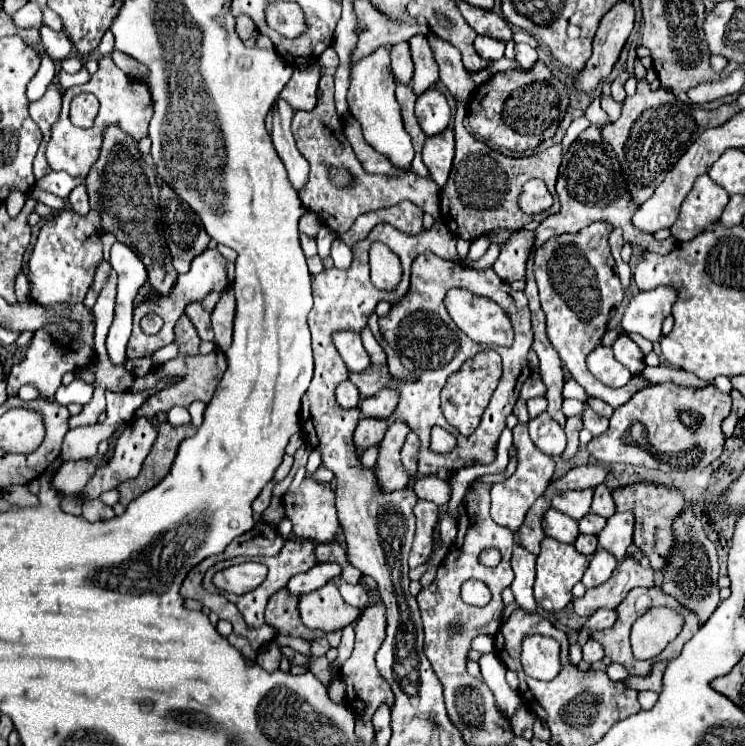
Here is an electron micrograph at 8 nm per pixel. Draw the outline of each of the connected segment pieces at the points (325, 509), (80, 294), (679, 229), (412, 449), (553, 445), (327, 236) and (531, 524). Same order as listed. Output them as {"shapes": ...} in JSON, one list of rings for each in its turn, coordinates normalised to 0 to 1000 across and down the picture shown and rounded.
{"shapes":[[[[411,638],[397,660],[392,660],[392,657],[384,660],[381,681],[384,681],[381,684],[384,694],[392,700],[392,713],[403,724],[416,724],[421,729],[432,729],[432,727],[446,727],[456,716],[456,702],[454,702],[451,678],[448,678],[448,657],[440,646],[432,649],[416,638]]],[[[83,282],[72,287],[51,311],[51,322],[43,332],[38,359],[40,359],[40,402],[64,410],[64,408],[81,408],[81,405],[110,405],[132,351],[137,349],[137,324],[134,314],[134,290],[121,282],[118,290],[105,290],[97,282]]],[[[950,233],[940,236],[932,244],[932,252],[921,263],[913,276],[910,295],[899,306],[899,314],[910,319],[910,324],[923,324],[934,314],[945,311],[948,303],[958,300],[977,273],[977,257],[956,244]]],[[[550,579],[540,598],[540,606],[537,606],[540,625],[548,630],[550,638],[558,635],[558,606],[561,606],[561,584],[556,579]]],[[[733,552],[709,566],[709,579],[714,592],[736,611],[752,611],[760,601],[757,576]]],[[[432,303],[427,316],[424,316],[424,324],[427,324],[427,343],[430,346],[440,346],[443,343],[443,332],[446,332],[446,324],[454,314],[448,308],[440,308],[440,303]]],[[[722,668],[719,676],[709,684],[701,708],[695,710],[695,729],[703,732],[703,737],[714,740],[717,745],[725,740],[725,727],[730,721],[725,700],[728,700],[728,692],[736,681],[738,681],[738,673],[733,673],[730,668]]]]}

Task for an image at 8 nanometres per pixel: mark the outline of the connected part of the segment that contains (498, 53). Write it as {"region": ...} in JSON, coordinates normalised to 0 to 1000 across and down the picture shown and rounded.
{"region":[[[639,48],[636,54],[636,64],[650,80],[671,80],[677,75],[677,62],[677,56],[668,56],[666,51],[655,48]]]}

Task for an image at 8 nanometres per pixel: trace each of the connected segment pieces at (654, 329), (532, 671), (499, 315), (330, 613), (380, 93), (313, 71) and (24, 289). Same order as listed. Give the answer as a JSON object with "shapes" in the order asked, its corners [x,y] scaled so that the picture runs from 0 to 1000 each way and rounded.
{"shapes":[[[[886,383],[872,391],[859,391],[851,397],[835,424],[835,437],[840,445],[854,445],[872,458],[886,456],[886,442],[891,426],[907,402],[905,386]]],[[[709,853],[698,879],[703,901],[722,912],[741,912],[752,901],[752,863],[733,853]]],[[[607,386],[596,399],[612,437],[642,461],[687,464],[690,442],[687,429],[677,413],[655,399],[644,399],[631,389]]],[[[440,780],[430,791],[421,791],[400,804],[403,831],[416,845],[448,847],[475,834],[483,826],[483,818],[467,812],[456,799],[456,791],[448,780]]],[[[510,62],[497,75],[486,78],[472,88],[470,99],[470,121],[467,121],[467,139],[472,155],[483,164],[491,190],[510,206],[521,209],[529,223],[550,228],[550,217],[556,212],[556,198],[550,190],[548,177],[542,174],[540,158],[537,158],[537,142],[529,129],[529,105],[523,97],[523,75],[521,64]]],[[[427,83],[397,88],[389,110],[376,123],[376,131],[381,131],[397,150],[400,147],[419,147],[424,142],[427,107],[430,107]]],[[[27,365],[21,370],[21,397],[24,397],[24,405],[35,405],[38,402],[38,375],[35,375],[32,365]]]]}

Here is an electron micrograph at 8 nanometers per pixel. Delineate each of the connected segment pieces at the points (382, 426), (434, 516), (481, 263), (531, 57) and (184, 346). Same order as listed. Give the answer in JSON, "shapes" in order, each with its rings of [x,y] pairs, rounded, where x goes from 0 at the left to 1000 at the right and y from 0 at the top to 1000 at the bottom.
{"shapes":[[[[486,560],[481,566],[478,579],[475,579],[475,598],[481,603],[491,603],[497,598],[505,598],[515,587],[518,576],[521,576],[521,566],[518,563]]],[[[561,670],[556,678],[558,692],[558,727],[550,743],[550,761],[569,756],[583,732],[583,710],[591,700],[591,681],[583,673]]],[[[658,327],[658,332],[652,335],[652,340],[642,351],[634,351],[628,357],[631,359],[658,359],[668,349],[668,340],[671,340],[671,330],[668,327]]],[[[693,59],[693,62],[690,62],[690,70],[693,70],[693,80],[695,80],[703,91],[717,88],[717,83],[722,80],[719,67],[717,67],[714,62],[709,62],[709,59]]],[[[247,424],[239,429],[236,434],[236,458],[242,461],[242,475],[266,475],[266,461],[268,461],[268,453],[263,448],[263,440],[258,437],[258,432]]]]}

